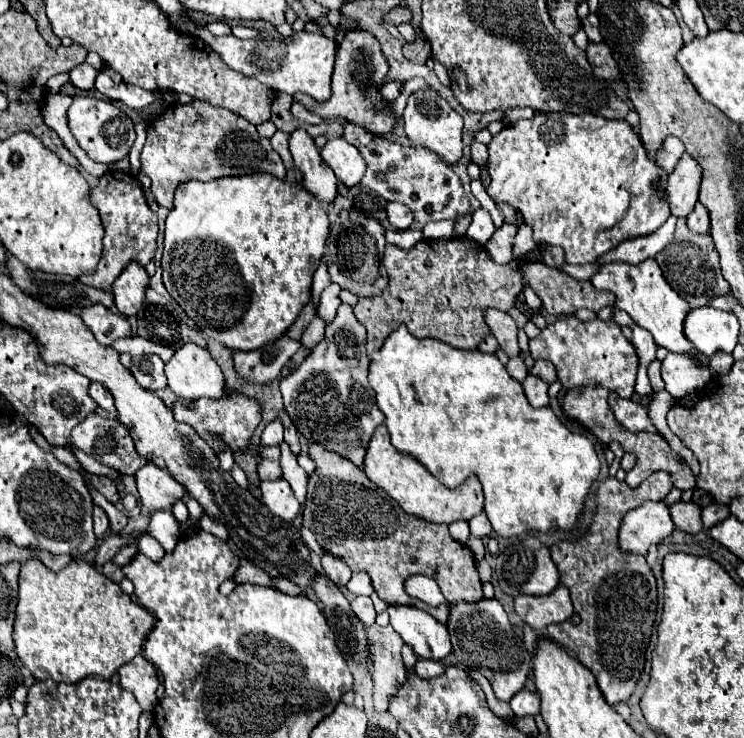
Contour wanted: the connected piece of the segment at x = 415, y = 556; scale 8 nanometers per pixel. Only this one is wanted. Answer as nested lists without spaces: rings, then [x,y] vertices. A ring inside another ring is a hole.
[[[317,443],[309,447],[309,457],[315,461],[317,469],[309,477],[307,503],[303,505],[303,525],[315,533],[317,543],[327,553],[343,559],[353,571],[367,571],[375,591],[385,603],[411,605],[431,613],[437,621],[447,623],[451,605],[461,601],[477,603],[483,599],[473,553],[467,545],[449,537],[447,525],[435,525],[407,515],[399,503],[371,483],[347,457],[327,451]],[[417,573],[437,581],[441,593],[445,595],[443,605],[429,607],[405,593],[405,581]]]

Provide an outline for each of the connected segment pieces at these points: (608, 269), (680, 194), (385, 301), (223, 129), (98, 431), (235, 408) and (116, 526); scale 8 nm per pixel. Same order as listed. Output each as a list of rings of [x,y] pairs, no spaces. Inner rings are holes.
[[[647,259],[643,263],[637,263],[637,265],[629,265],[629,263],[609,263],[609,265],[603,265],[591,279],[591,283],[597,287],[597,289],[603,289],[603,291],[613,291],[615,293],[615,307],[617,309],[623,309],[631,315],[631,319],[647,329],[655,343],[659,347],[667,347],[669,351],[673,353],[691,353],[695,357],[699,357],[703,363],[709,363],[709,359],[705,355],[699,355],[695,351],[695,347],[691,347],[691,343],[687,341],[687,337],[683,335],[683,319],[687,317],[691,305],[681,299],[671,287],[669,283],[665,281],[663,273],[661,273],[661,267],[655,259]]]
[[[685,153],[673,173],[669,175],[667,183],[667,201],[671,207],[671,215],[687,217],[693,211],[699,197],[701,177],[701,167],[689,153]]]
[[[467,237],[445,239],[445,241],[419,241],[411,249],[387,245],[383,263],[387,269],[389,285],[377,297],[359,299],[359,303],[353,309],[355,317],[367,329],[367,357],[371,357],[377,349],[381,349],[385,339],[403,323],[417,337],[433,337],[457,349],[477,349],[479,343],[487,335],[491,335],[491,329],[487,327],[483,315],[485,309],[497,307],[501,311],[509,311],[511,307],[515,307],[515,301],[523,291],[523,281],[519,279],[519,273],[511,265],[495,263],[483,245]]]
[[[193,101],[187,105],[173,105],[173,111],[165,111],[157,121],[153,121],[147,129],[147,143],[141,151],[141,171],[151,179],[151,191],[159,205],[173,209],[173,193],[175,189],[189,179],[219,179],[231,175],[253,175],[253,173],[271,173],[277,179],[285,179],[285,165],[281,157],[273,151],[269,139],[257,135],[255,125],[247,123],[233,111],[223,107],[215,107],[205,101]]]
[[[99,413],[97,415],[87,415],[87,419],[83,419],[83,423],[79,423],[71,431],[69,443],[83,449],[87,455],[95,457],[97,461],[101,461],[101,463],[117,469],[119,473],[125,473],[125,475],[135,475],[137,469],[141,469],[147,463],[147,459],[141,457],[135,451],[135,445],[133,445],[133,439],[131,439],[129,431],[127,431],[127,427],[123,427],[123,423],[119,423],[119,421],[105,419]]]
[[[227,393],[223,399],[215,401],[215,399],[199,399],[193,401],[193,407],[185,407],[185,405],[173,405],[173,413],[175,419],[189,423],[215,451],[219,449],[219,443],[213,441],[213,435],[223,435],[223,441],[231,447],[231,449],[245,449],[249,445],[249,437],[253,433],[253,429],[259,425],[261,421],[261,413],[259,413],[259,405],[255,399],[237,395],[237,393]]]
[[[105,503],[103,509],[105,509],[105,513],[107,513],[109,521],[111,521],[111,529],[113,529],[115,533],[121,533],[121,531],[127,527],[127,521],[129,521],[127,515],[121,513],[121,511],[117,511],[111,503]]]

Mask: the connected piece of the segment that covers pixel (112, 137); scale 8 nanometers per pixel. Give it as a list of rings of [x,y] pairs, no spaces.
[[[75,95],[75,101],[67,111],[67,125],[73,133],[73,137],[77,139],[79,147],[97,163],[111,165],[111,163],[123,159],[135,141],[133,121],[117,105],[113,105],[111,101],[105,101],[105,99]]]

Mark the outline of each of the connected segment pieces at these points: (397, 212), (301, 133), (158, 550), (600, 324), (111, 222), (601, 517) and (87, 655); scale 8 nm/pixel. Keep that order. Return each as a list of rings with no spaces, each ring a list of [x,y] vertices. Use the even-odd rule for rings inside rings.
[[[391,201],[387,203],[387,219],[389,223],[395,227],[395,229],[409,229],[413,225],[413,219],[411,219],[411,211],[407,205],[399,203],[399,201]]]
[[[297,129],[289,135],[289,149],[295,167],[303,173],[303,187],[323,203],[335,201],[335,197],[339,195],[337,177],[331,167],[323,163],[319,149],[305,129]]]
[[[143,537],[143,539],[139,541],[137,549],[139,549],[143,555],[147,555],[149,559],[153,559],[153,561],[161,561],[161,559],[165,557],[165,549],[163,549],[153,537]]]
[[[575,315],[557,319],[555,323],[547,325],[539,337],[529,341],[531,357],[535,361],[547,359],[557,367],[559,381],[563,383],[563,389],[573,389],[573,387],[583,387],[583,385],[603,385],[611,391],[615,391],[619,397],[629,399],[633,395],[635,387],[635,377],[637,377],[637,367],[639,367],[639,357],[631,341],[627,341],[621,333],[621,327],[611,319],[611,321],[579,321]]]
[[[113,171],[113,173],[103,175],[99,185],[91,191],[91,199],[93,199],[93,205],[99,209],[101,221],[105,225],[103,249],[109,255],[101,257],[95,273],[81,275],[79,281],[101,291],[111,291],[113,281],[121,275],[121,271],[125,269],[129,261],[139,261],[147,265],[147,261],[155,255],[155,239],[159,231],[157,215],[149,209],[139,179],[123,171]]]
[[[655,471],[651,475],[651,479],[647,479],[637,489],[631,489],[625,481],[617,481],[615,477],[607,479],[601,483],[601,487],[597,491],[597,515],[593,519],[591,529],[585,533],[585,537],[581,537],[575,543],[563,541],[563,543],[551,547],[553,561],[561,575],[561,583],[569,587],[571,597],[573,597],[573,607],[579,613],[581,623],[573,625],[571,621],[565,621],[565,623],[557,623],[557,625],[549,625],[547,633],[555,643],[565,647],[569,653],[571,651],[577,653],[577,659],[585,667],[591,669],[591,673],[597,677],[597,683],[609,705],[625,703],[631,697],[631,693],[635,691],[637,681],[643,675],[643,667],[645,667],[643,653],[645,653],[645,645],[651,639],[651,627],[655,623],[655,611],[657,611],[657,585],[655,585],[653,571],[647,565],[643,555],[625,553],[619,547],[619,527],[629,509],[639,507],[647,499],[665,499],[671,489],[673,489],[673,477],[667,471]]]
[[[39,559],[23,563],[19,573],[19,603],[15,619],[15,651],[21,663],[39,681],[53,679],[55,683],[77,683],[89,675],[111,679],[117,669],[141,653],[145,637],[151,631],[153,615],[133,601],[119,601],[121,587],[103,575],[95,565],[73,559],[59,573],[49,571]]]

